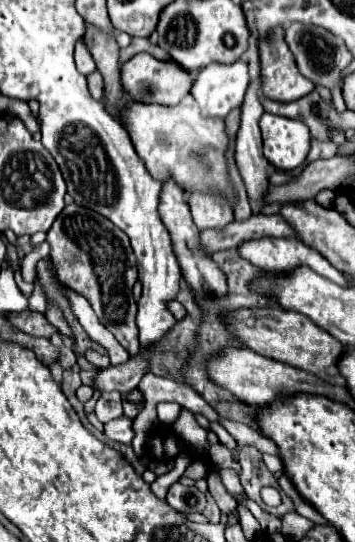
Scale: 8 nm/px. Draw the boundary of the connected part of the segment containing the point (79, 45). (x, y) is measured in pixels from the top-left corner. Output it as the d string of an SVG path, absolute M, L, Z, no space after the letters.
M82 38L75 45L74 60L77 70L85 76L96 70L95 62Z

